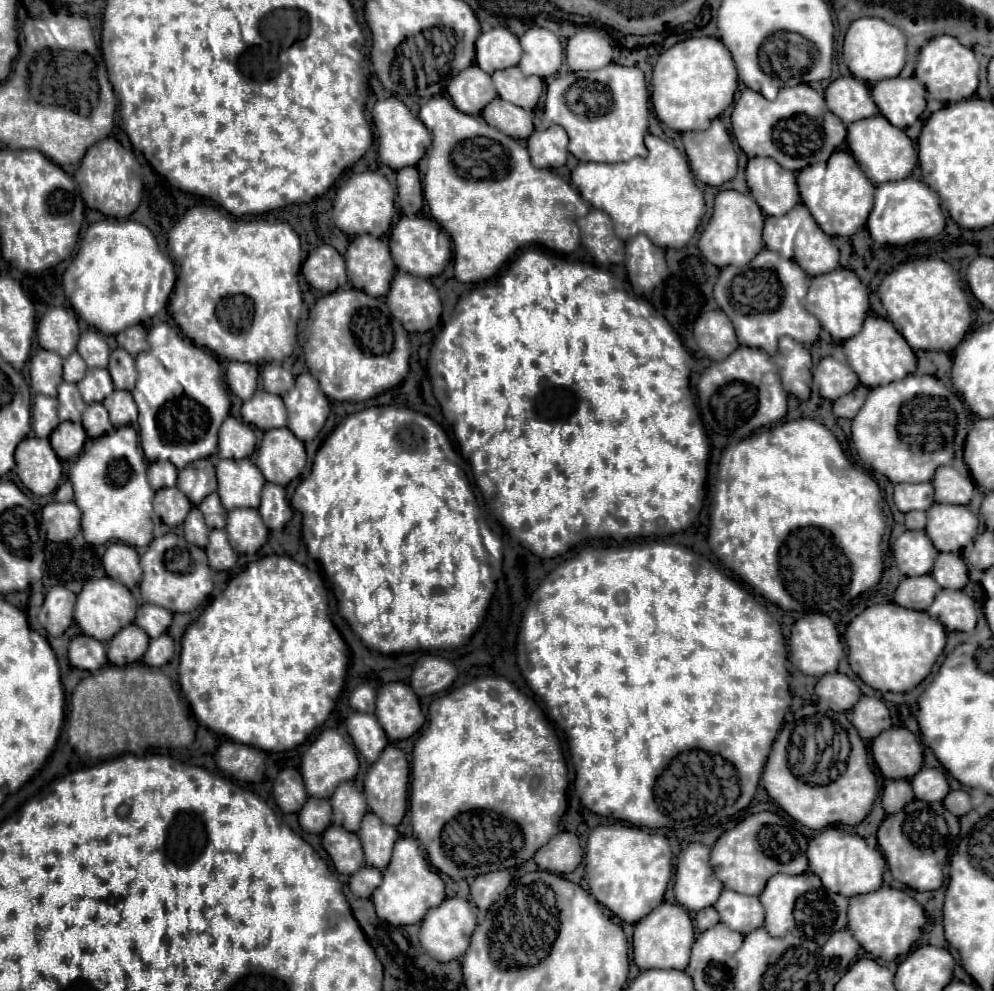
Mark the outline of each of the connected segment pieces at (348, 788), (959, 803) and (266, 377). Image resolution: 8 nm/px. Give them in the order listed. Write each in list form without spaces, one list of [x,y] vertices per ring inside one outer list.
[[[343,782],[337,786],[335,794],[331,796],[331,806],[333,806],[333,824],[343,826],[345,830],[351,832],[359,830],[361,820],[367,812],[367,802],[353,782]]]
[[[951,790],[951,794],[947,794],[943,804],[955,816],[965,816],[971,810],[971,798],[969,798],[969,794],[965,790]]]
[[[265,364],[263,368],[263,386],[271,394],[283,396],[291,386],[295,384],[295,378],[291,372],[287,372],[281,364]]]

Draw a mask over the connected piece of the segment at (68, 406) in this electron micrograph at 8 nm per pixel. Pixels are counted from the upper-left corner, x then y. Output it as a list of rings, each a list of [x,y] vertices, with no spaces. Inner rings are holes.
[[[63,382],[59,386],[59,420],[71,420],[71,422],[79,422],[83,410],[87,408],[87,404],[83,402],[77,384],[69,384]]]

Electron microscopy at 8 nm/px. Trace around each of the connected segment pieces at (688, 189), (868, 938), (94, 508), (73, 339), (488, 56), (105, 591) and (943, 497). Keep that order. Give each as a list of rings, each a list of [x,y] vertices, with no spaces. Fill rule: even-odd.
[[[653,134],[645,136],[645,144],[649,150],[645,158],[633,158],[617,164],[579,162],[571,172],[571,184],[593,208],[611,216],[615,234],[621,240],[631,240],[637,234],[645,234],[649,242],[633,244],[653,244],[659,248],[677,250],[685,248],[705,216],[703,192],[695,186],[687,158],[673,144]]]
[[[881,888],[871,894],[853,896],[849,900],[847,918],[847,926],[853,932],[855,940],[863,946],[863,950],[883,960],[895,960],[899,956],[909,954],[911,946],[921,936],[921,928],[925,924],[923,908],[911,896],[895,888]]]
[[[121,426],[111,434],[103,434],[103,438],[95,438],[73,462],[69,480],[75,490],[75,504],[83,514],[83,536],[89,544],[99,546],[117,540],[129,546],[147,546],[151,542],[151,500],[155,490],[147,482],[147,462],[139,450],[137,432],[131,426]]]
[[[61,306],[47,310],[37,324],[39,346],[59,354],[61,358],[67,358],[75,350],[79,334],[77,316]]]
[[[493,28],[477,38],[475,52],[477,66],[491,74],[501,68],[517,66],[523,50],[517,36],[511,34],[507,28]]]
[[[99,578],[99,580],[89,580],[83,590],[77,596],[77,606],[75,606],[75,622],[81,626],[83,634],[107,642],[111,640],[123,626],[131,624],[135,620],[137,612],[137,602],[131,596],[131,592],[121,584],[115,582],[113,578]]]
[[[939,466],[933,476],[935,502],[963,504],[967,506],[975,494],[975,484],[969,476],[963,476],[953,466]]]

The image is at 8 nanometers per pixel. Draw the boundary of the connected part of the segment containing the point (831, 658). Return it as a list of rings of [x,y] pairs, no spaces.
[[[819,612],[807,614],[795,622],[791,630],[789,648],[791,648],[791,664],[807,676],[823,676],[835,672],[839,658],[843,656],[843,644],[839,642],[839,632],[835,628],[835,622]]]

